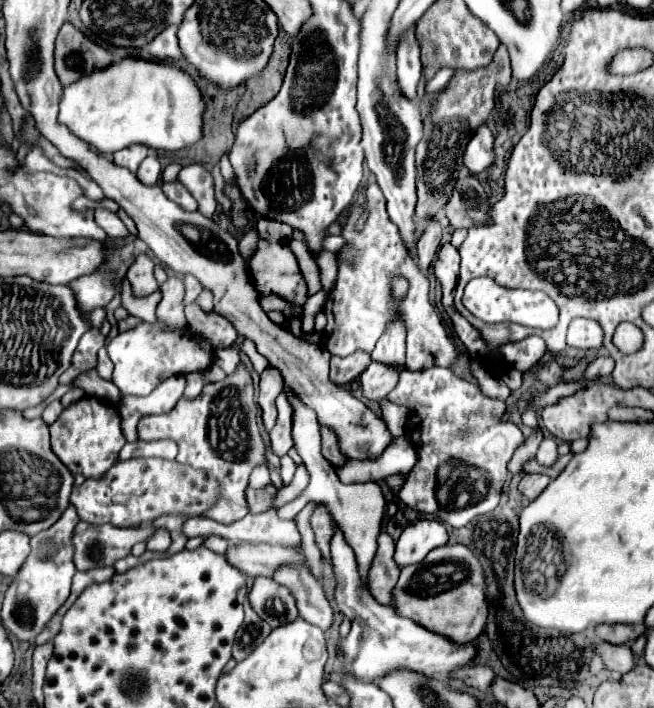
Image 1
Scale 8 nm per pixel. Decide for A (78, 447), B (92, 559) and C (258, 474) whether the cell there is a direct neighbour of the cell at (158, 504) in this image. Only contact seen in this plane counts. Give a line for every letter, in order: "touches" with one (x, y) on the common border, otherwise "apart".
A: touches (103, 473)
B: touches (114, 525)
C: apart

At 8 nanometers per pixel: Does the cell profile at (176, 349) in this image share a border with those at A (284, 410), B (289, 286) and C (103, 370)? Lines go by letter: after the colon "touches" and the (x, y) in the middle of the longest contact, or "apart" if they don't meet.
A: apart
B: apart
C: touches (111, 362)

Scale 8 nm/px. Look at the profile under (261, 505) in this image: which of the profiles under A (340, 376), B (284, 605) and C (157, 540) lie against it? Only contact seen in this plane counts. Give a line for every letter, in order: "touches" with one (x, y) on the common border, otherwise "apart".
A: apart
B: apart
C: apart

